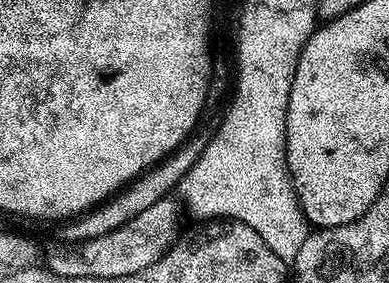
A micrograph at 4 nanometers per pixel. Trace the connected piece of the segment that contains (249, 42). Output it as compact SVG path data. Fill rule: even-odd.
M239 19L236 26L237 92L233 95L233 104L230 105L229 112L227 112L228 107L224 112L217 128L217 134L211 137L207 149L203 149L203 157L199 157L199 161L195 161L195 165L191 165L191 169L181 178L179 195L184 206L186 208L189 206L190 213L198 215L201 221L209 221L214 217L220 217L221 219L238 219L243 221L243 225L251 225L251 229L255 229L255 233L259 233L259 237L263 237L263 241L267 241L267 249L271 249L271 253L275 253L275 257L279 257L286 265L289 265L299 257L299 249L302 247L303 241L307 241L311 224L301 214L301 202L297 199L297 190L293 188L293 180L289 177L289 168L285 165L285 122L287 121L287 105L291 97L291 81L295 77L295 69L301 56L301 50L305 48L305 43L314 30L315 23L305 23L305 19Z

